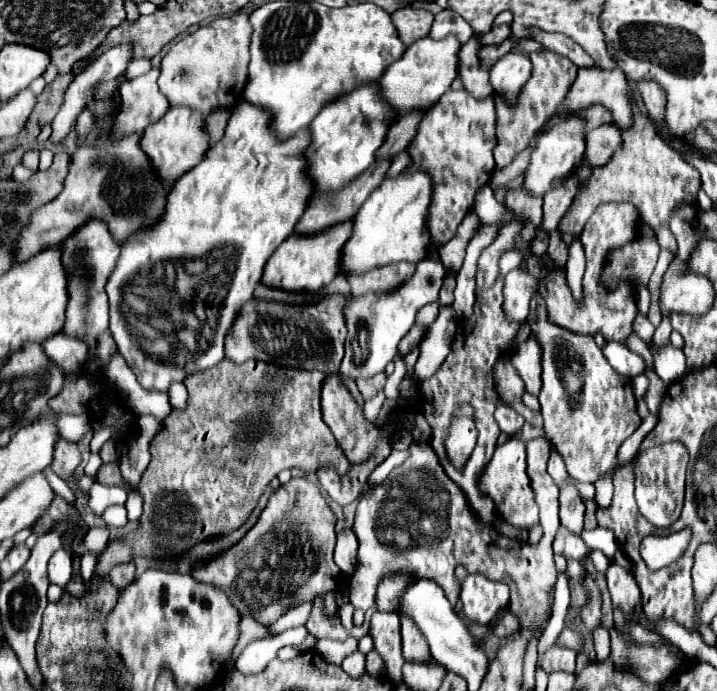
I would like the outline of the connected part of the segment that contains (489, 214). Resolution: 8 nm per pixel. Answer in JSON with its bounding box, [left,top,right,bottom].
[472,184,512,224]

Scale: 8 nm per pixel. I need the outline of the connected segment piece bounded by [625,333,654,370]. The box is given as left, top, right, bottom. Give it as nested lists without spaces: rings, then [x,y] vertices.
[[[632,333],[626,340],[625,345],[633,352],[641,355],[649,369],[654,369],[652,354],[647,344],[636,334]]]

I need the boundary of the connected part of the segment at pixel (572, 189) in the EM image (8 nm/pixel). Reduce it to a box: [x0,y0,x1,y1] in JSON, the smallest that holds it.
[544,174,578,232]

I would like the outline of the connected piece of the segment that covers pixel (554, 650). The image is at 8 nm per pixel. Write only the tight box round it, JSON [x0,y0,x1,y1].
[538,644,576,674]

